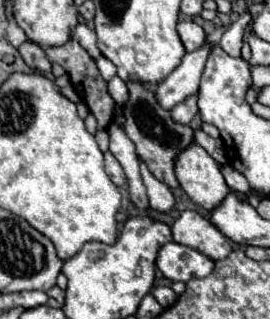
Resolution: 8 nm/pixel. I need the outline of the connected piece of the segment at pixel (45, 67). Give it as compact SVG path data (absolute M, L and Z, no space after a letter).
M25 41L25 43L19 47L19 53L21 53L23 61L25 61L31 69L41 71L41 73L51 71L51 63L49 63L49 59L45 57L45 51L43 51L39 45L35 45L35 43L31 43L31 41Z

